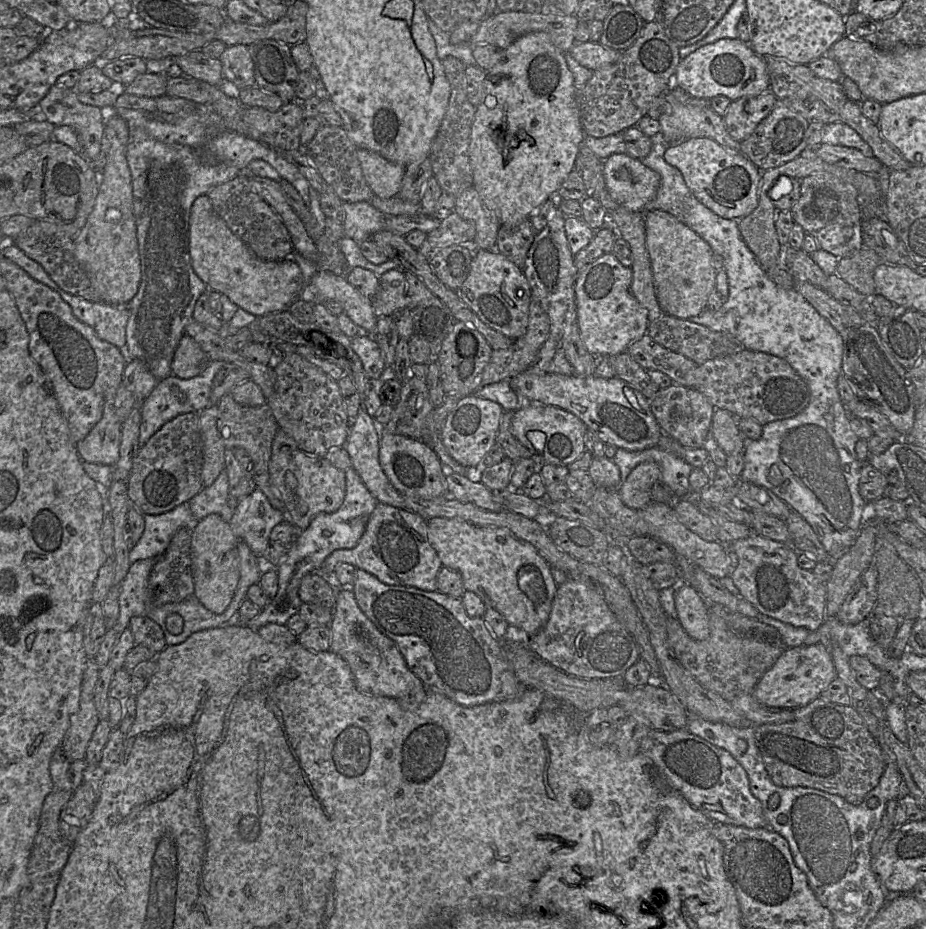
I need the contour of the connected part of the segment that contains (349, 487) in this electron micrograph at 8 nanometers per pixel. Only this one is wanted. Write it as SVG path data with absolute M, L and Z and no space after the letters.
M353 468L345 470L345 478L345 497L340 508L333 513L316 515L309 526L305 530L299 531L293 542L288 546L285 558L276 568L278 590L275 597L268 601L256 617L250 620L243 620L237 611L221 626L247 626L252 630L258 630L268 623L285 625L293 614L298 613L302 603L298 595L298 589L303 576L318 570L323 561L333 551L337 549L352 549L358 544L365 531L369 516L378 501L369 492Z

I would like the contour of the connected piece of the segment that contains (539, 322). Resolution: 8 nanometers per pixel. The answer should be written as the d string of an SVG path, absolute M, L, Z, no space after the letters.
M531 296L526 333L506 349L493 350L482 372L480 387L510 380L527 370L539 348L549 335L549 316L538 298Z

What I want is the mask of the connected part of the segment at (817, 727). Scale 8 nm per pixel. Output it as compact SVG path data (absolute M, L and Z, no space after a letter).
M822 697L793 711L794 718L790 722L754 726L757 747L773 783L781 787L815 788L839 795L850 804L861 804L866 794L878 785L886 767L881 747L869 732L863 718L852 706L833 703Z

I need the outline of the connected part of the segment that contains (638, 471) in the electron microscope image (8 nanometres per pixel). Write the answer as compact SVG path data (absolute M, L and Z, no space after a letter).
M642 462L628 475L618 487L622 502L629 508L642 509L651 502L651 491L659 481L661 469L655 462Z

